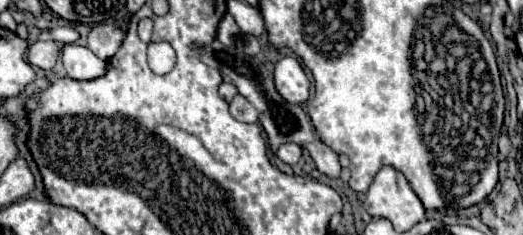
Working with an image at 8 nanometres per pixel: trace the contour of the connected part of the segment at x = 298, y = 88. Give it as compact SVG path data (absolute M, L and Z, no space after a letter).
M285 55L275 63L275 87L289 103L305 103L309 97L309 77L293 55Z

